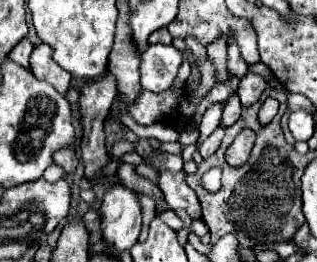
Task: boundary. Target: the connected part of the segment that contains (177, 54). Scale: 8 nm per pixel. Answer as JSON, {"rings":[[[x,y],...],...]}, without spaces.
{"rings":[[[172,44],[148,46],[142,54],[142,64],[140,64],[142,86],[150,92],[168,90],[178,74],[180,64],[182,64],[182,52]]]}

